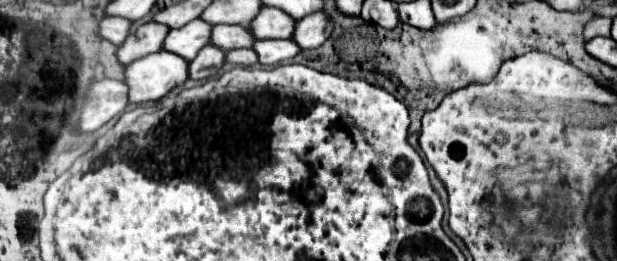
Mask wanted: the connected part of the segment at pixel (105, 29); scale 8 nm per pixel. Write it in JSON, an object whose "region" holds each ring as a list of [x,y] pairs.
{"region":[[[105,16],[99,24],[101,36],[105,40],[117,44],[117,46],[123,44],[123,40],[129,34],[129,28],[131,28],[131,20],[125,20],[125,18],[119,18],[119,16]]]}

